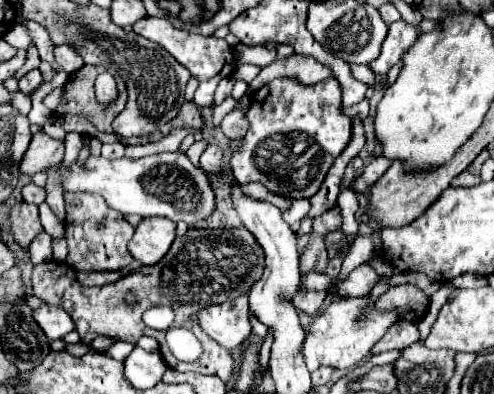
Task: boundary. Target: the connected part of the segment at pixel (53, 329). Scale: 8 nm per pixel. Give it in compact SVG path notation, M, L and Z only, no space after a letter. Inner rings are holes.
M44 304L42 308L34 310L34 320L40 324L40 328L50 340L60 340L76 328L74 320L70 318L70 314L66 314L66 310L50 304Z

